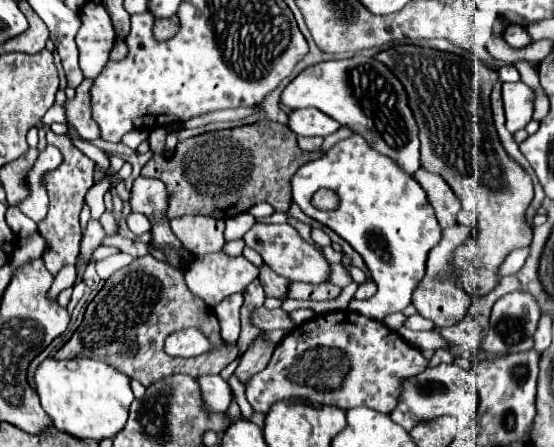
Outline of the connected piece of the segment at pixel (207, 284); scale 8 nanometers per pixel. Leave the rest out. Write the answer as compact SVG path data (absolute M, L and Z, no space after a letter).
M210 253L204 257L196 257L186 269L186 285L192 291L192 295L200 297L208 307L216 307L222 299L230 297L232 293L244 291L256 277L258 277L258 267L254 267L246 257L228 257L224 253Z

